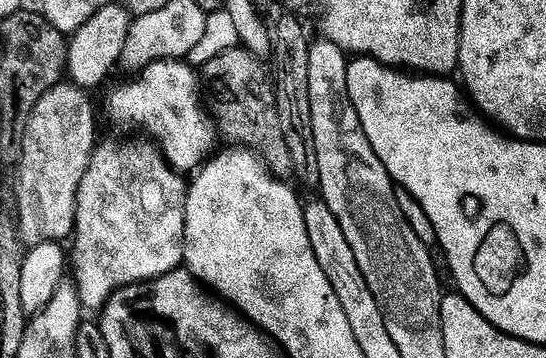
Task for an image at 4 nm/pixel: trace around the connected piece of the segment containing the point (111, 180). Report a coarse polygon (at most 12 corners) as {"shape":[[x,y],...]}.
{"shape":[[96,143],[69,272],[82,311],[183,264],[187,184]]}

